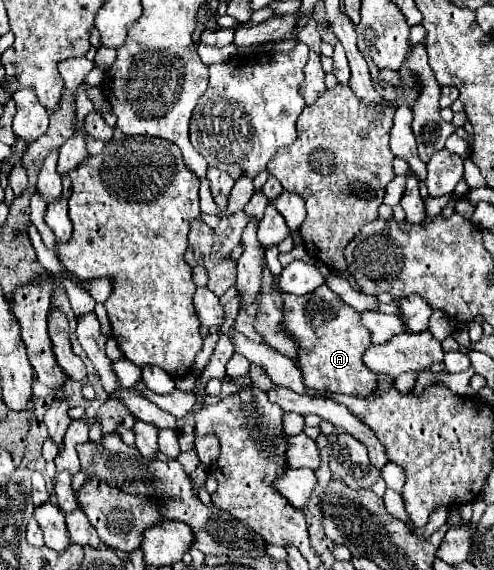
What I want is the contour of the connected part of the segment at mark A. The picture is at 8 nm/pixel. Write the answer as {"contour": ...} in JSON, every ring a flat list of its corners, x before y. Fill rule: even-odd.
{"contour":[[326,284,324,286,320,286,320,288,316,288,314,292,310,292,310,294,304,294,304,296,294,296,294,294,284,294,284,292,280,292,282,294,282,298,284,298,284,308,282,308,282,328,290,334,290,338,294,338,294,342,296,342,296,346,298,346,298,356,296,356,296,366,298,366,298,370,302,370,302,378,304,378,304,386,306,386,306,390,308,392,312,392,312,396,316,396,316,398,330,398,330,396,334,396,334,394,348,394,348,396,358,396,358,398,366,398,366,396,370,396,370,394,374,394,376,390,378,390,378,374,376,372,372,372,368,366,364,366,364,362,362,362,362,354,370,348,370,330,366,330,364,326,362,326,362,316,360,316,360,312,356,312,352,306,348,306,348,304,344,304]]}

